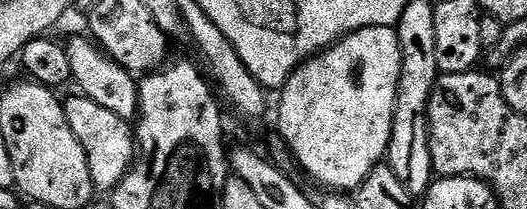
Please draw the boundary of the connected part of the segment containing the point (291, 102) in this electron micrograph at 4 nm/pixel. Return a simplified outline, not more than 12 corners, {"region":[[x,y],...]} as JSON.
{"region":[[393,27],[312,55],[277,127],[317,182],[356,192],[386,158]]}

